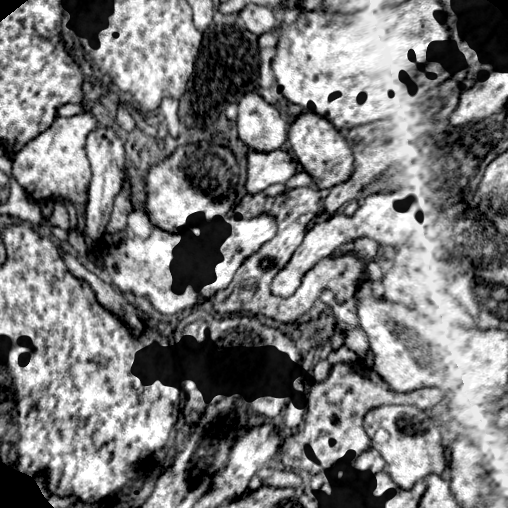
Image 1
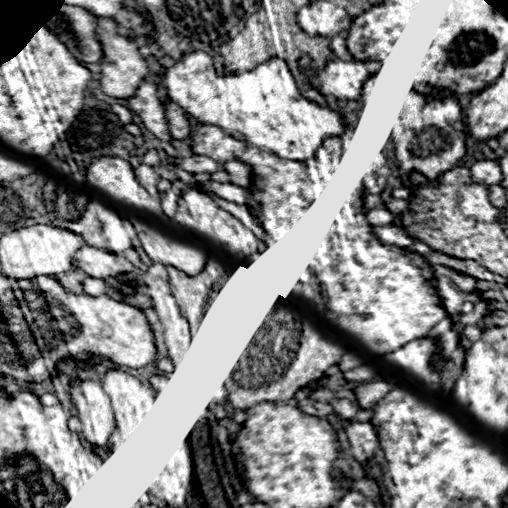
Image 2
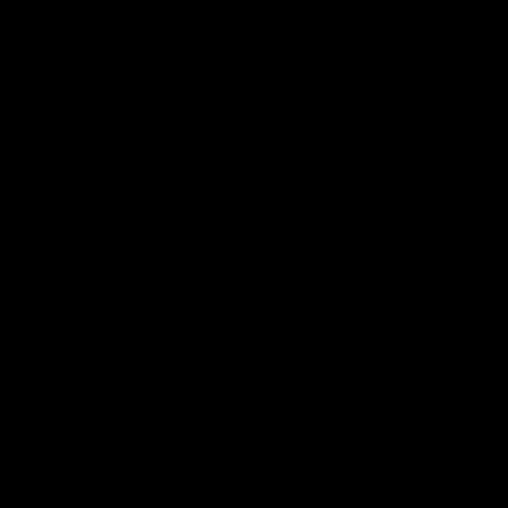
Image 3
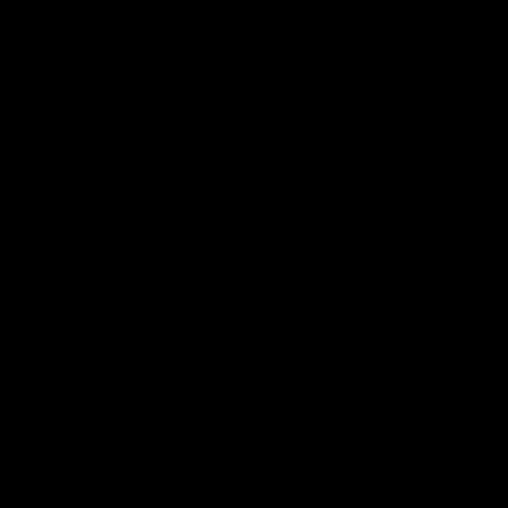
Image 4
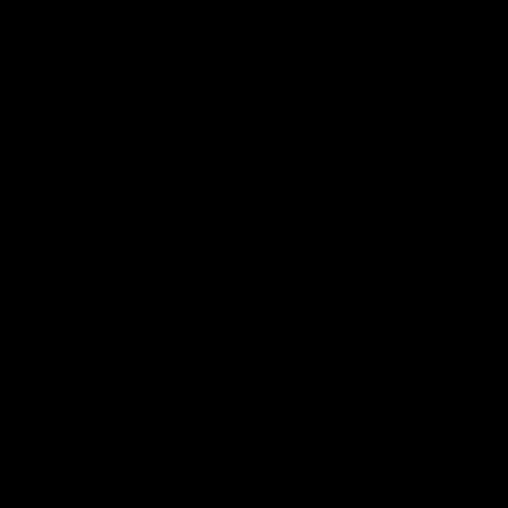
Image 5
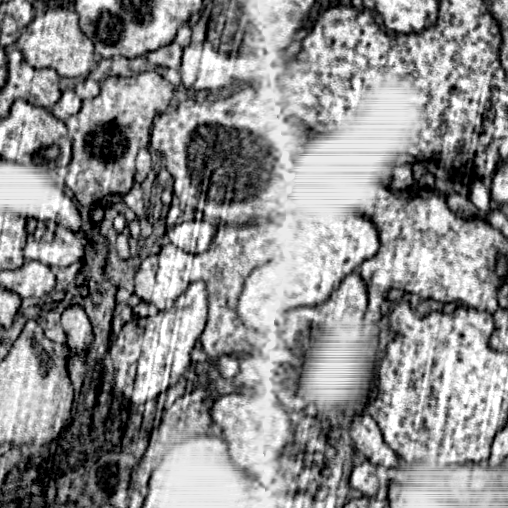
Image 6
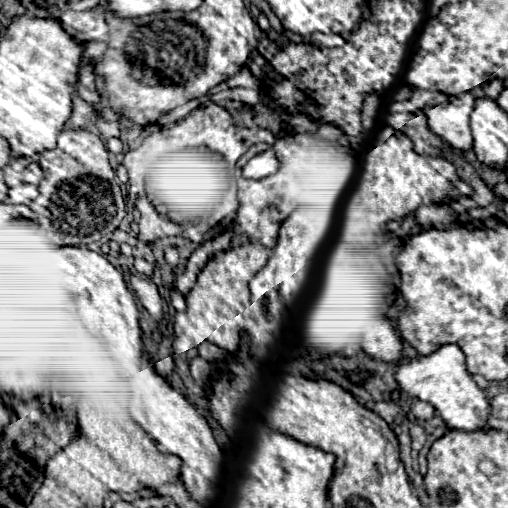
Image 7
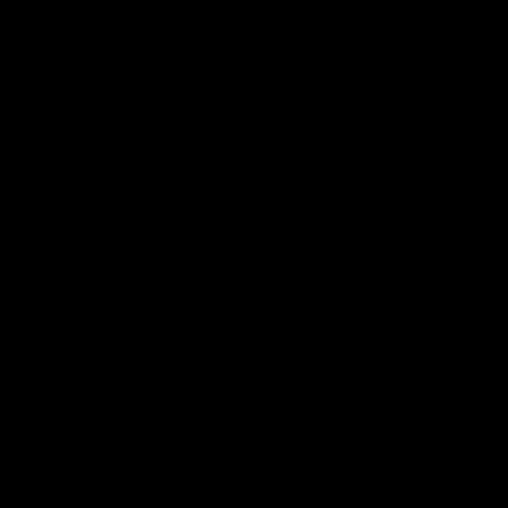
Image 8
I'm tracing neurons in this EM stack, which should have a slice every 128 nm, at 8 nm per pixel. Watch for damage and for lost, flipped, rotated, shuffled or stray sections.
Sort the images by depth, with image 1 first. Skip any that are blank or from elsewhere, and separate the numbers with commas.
1, 6, 7, 2

